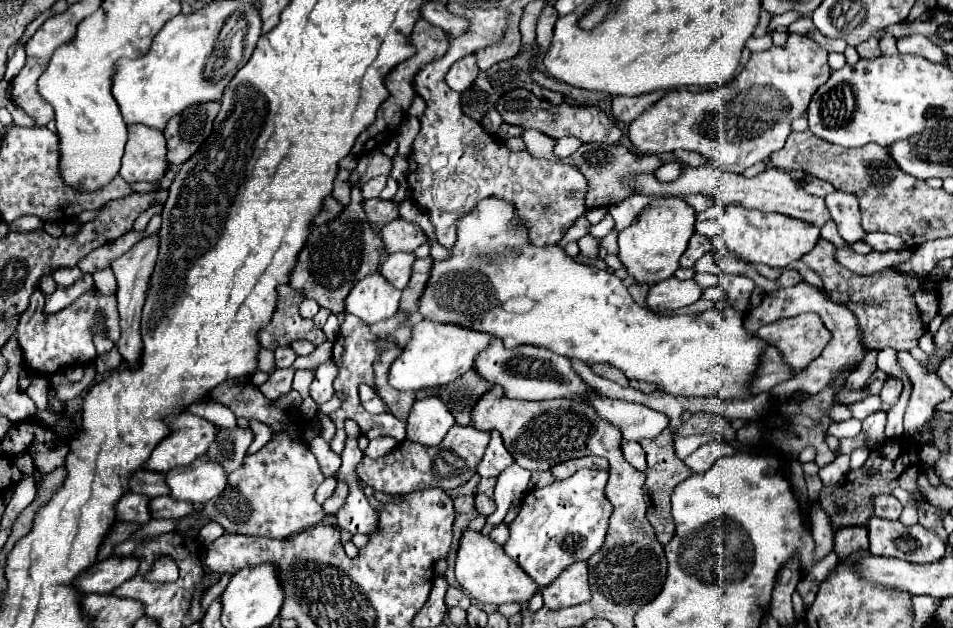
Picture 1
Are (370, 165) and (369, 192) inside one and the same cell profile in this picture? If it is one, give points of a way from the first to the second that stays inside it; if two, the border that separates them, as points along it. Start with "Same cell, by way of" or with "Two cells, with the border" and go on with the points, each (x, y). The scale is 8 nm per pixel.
Two cells, with the border (361, 187), (365, 186), (372, 178), (377, 178), (381, 175), (387, 177)

